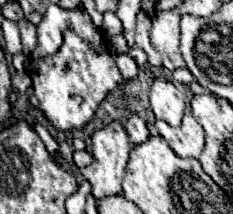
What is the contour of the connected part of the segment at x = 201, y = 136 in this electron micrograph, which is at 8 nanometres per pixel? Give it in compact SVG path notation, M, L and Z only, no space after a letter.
M187 112L183 116L181 126L173 128L163 120L155 122L157 132L167 140L167 144L171 146L171 150L181 156L181 158L197 158L205 146L205 132L201 128L201 124Z

